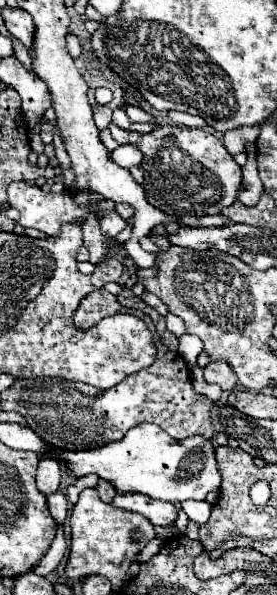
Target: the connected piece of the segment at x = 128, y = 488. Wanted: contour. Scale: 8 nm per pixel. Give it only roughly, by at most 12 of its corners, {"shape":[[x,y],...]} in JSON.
{"shape":[[157,424],[93,450],[49,448],[71,476],[179,504],[219,490],[211,440]]}

